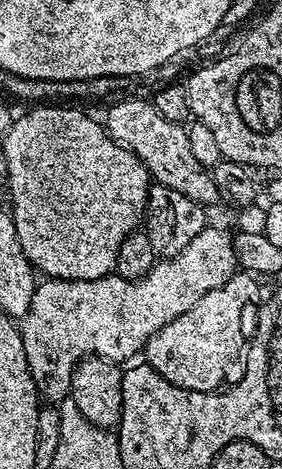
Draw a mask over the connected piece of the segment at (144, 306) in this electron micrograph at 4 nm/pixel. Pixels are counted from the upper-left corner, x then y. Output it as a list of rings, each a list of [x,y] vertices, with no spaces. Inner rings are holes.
[[[206,226],[204,230],[195,238],[191,238],[191,246],[187,246],[187,250],[183,250],[179,254],[162,259],[154,264],[153,268],[143,278],[138,280],[124,280],[115,274],[110,274],[99,278],[98,280],[54,280],[45,278],[40,281],[35,290],[35,294],[31,298],[31,306],[27,310],[25,316],[20,317],[19,327],[21,329],[21,337],[23,338],[23,354],[27,354],[27,366],[31,370],[31,378],[35,382],[40,399],[45,402],[60,402],[70,395],[73,387],[73,374],[77,371],[77,364],[80,360],[84,360],[90,356],[101,356],[105,360],[114,362],[122,362],[121,360],[132,361],[133,355],[140,353],[145,347],[145,343],[149,341],[149,337],[156,334],[163,325],[171,322],[179,314],[183,314],[187,310],[191,310],[191,306],[195,306],[195,302],[199,302],[199,298],[203,298],[203,294],[207,294],[211,290],[215,290],[219,286],[223,286],[223,282],[230,280],[238,271],[237,250],[235,240],[232,235],[228,236],[221,228],[213,228]]]

